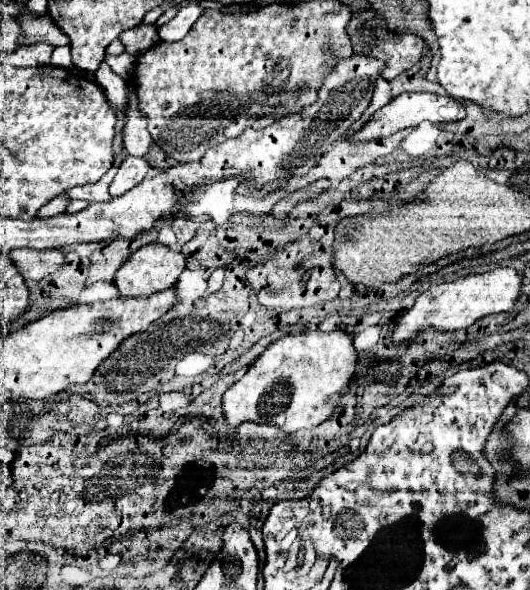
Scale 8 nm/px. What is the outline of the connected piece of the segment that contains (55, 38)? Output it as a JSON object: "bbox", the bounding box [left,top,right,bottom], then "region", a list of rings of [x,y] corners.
{"bbox":[17,16,69,46],"region":[[[19,16],[17,20],[21,24],[21,44],[35,44],[39,40],[53,46],[69,44],[69,38],[57,28],[57,24],[51,24],[47,16]]]}

